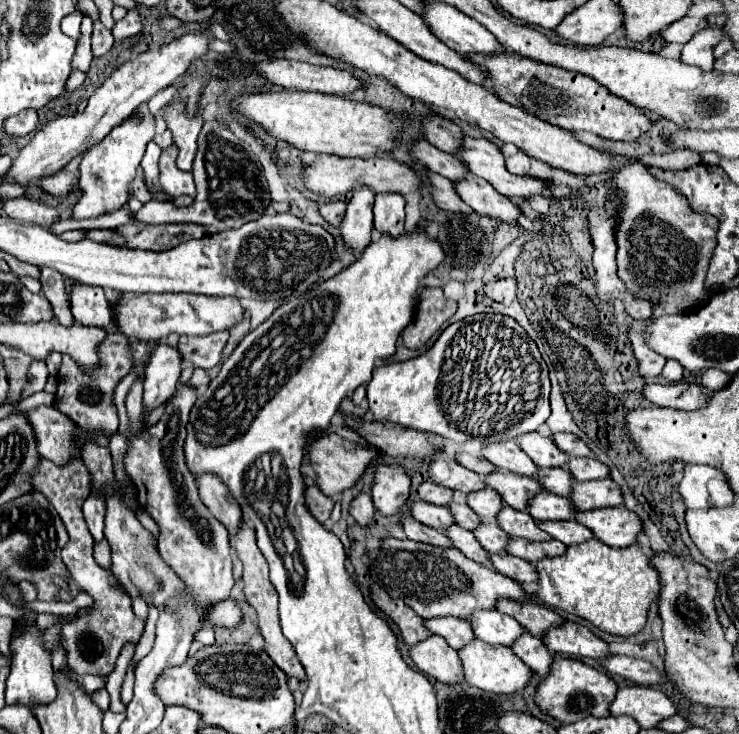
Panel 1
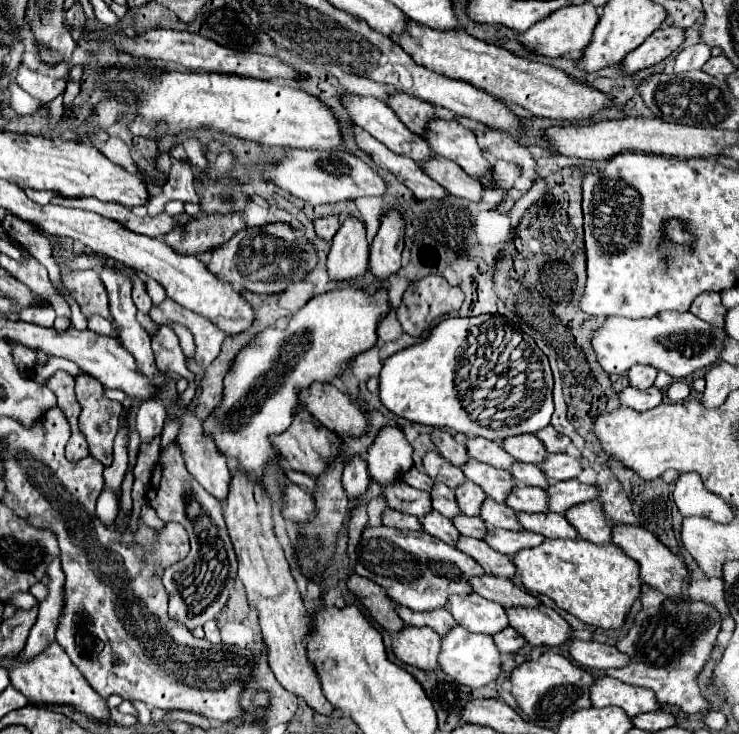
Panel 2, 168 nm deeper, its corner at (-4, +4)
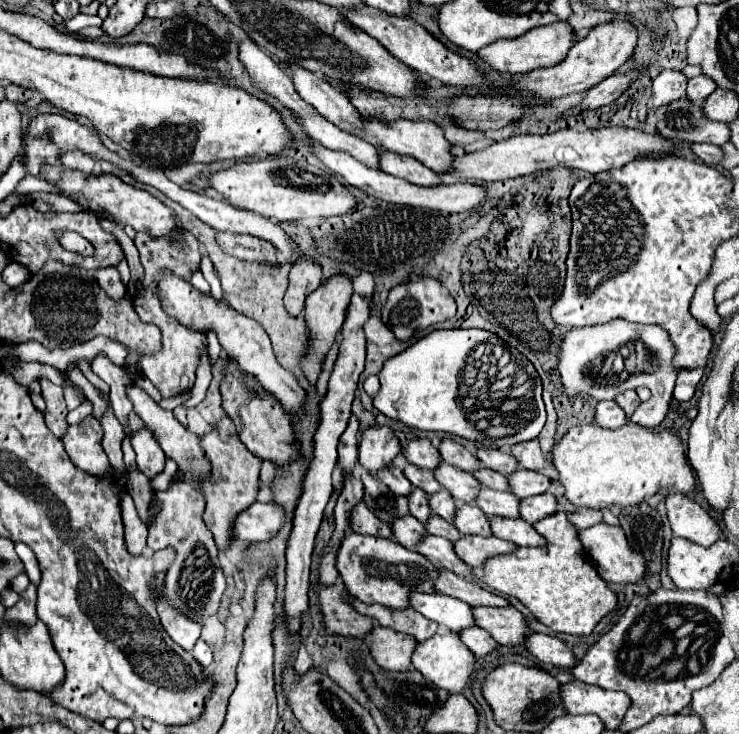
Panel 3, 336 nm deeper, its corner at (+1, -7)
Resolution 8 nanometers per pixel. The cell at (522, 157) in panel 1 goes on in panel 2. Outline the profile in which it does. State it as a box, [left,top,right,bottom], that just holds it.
[492,160,520,190]

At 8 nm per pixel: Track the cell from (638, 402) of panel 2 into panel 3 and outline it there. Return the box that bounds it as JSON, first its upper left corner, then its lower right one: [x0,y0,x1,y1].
[595,401,629,429]

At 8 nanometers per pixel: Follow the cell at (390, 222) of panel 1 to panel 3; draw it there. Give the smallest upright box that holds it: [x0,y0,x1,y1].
[285,295,373,633]

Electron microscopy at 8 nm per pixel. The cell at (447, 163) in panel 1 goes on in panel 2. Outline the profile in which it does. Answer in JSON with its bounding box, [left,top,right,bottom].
[340,94,432,162]

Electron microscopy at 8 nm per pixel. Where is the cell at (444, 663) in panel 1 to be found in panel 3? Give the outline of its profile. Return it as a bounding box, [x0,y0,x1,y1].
[369,627,417,671]

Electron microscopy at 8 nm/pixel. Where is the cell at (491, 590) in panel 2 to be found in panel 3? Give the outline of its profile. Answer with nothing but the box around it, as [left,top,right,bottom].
[435,571,509,607]

